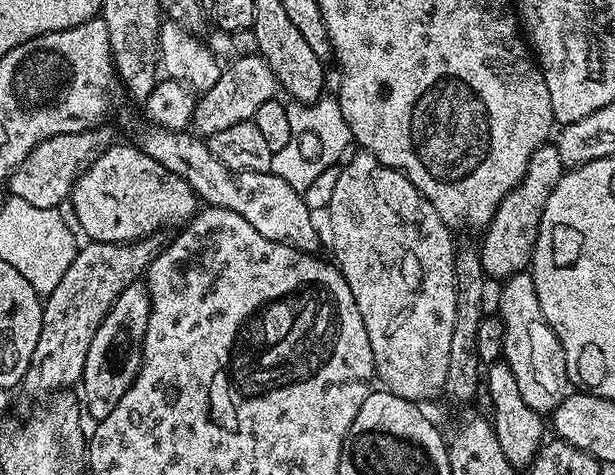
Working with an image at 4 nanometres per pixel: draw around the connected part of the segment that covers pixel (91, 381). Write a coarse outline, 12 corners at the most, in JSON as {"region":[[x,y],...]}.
{"region":[[132,282],[87,348],[83,406],[111,416],[141,371],[149,287]]}

